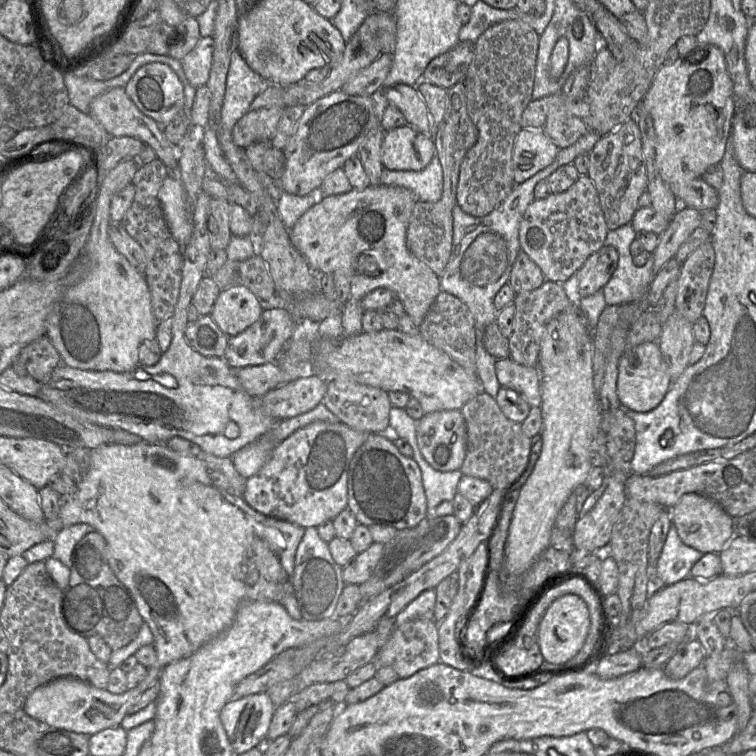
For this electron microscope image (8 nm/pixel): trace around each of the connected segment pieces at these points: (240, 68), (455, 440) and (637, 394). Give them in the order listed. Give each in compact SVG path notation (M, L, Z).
M236 50L232 55L226 79L221 107L222 128L232 132L237 121L269 84L271 83L250 68L239 50Z
M461 409L424 414L416 423L416 437L420 452L431 467L441 472L461 468L467 447Z
M658 341L644 342L626 349L618 360L617 393L622 406L637 412L649 412L664 399L672 380Z

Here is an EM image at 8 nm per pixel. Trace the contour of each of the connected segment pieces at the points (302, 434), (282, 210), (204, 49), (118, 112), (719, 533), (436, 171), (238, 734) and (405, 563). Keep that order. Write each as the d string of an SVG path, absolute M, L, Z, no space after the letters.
M316 421L297 430L273 449L268 461L255 475L246 479L244 500L263 515L286 520L304 528L317 527L325 520L333 520L347 508L349 465L369 434L371 433L352 429L341 422L324 421Z
M319 189L304 196L297 196L283 191L280 199L278 201L273 199L273 202L277 206L282 223L290 230L310 207L320 202L324 197Z
M202 37L193 50L180 60L189 83L195 88L206 85L209 79L213 50L213 38Z
M113 88L96 96L90 103L90 115L103 127L110 137L132 137L140 140L143 144L150 145L156 152L156 156L169 170L179 168L181 157L180 147L172 144L164 136L166 124L157 123L152 118L143 114L133 101L128 97L125 88Z
M686 493L672 509L668 510L671 514L671 523L675 525L681 541L703 554L719 554L735 535L734 518L720 504L706 496Z
M437 154L420 171L397 171L384 168L381 184L401 186L411 190L418 200L437 202L443 194L443 170Z
M267 693L231 699L220 712L220 720L235 755L258 747L266 741L275 707Z
M428 515L412 528L397 530L395 536L384 544L382 556L370 578L359 584L362 603L403 581L414 571L442 553L458 535L463 523L455 515Z

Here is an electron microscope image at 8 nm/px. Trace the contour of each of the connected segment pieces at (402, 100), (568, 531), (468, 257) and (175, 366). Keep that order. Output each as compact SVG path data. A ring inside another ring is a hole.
M397 84L384 91L388 104L396 106L405 116L409 125L435 142L437 127L428 108L416 88L406 84Z
M585 483L579 485L559 511L550 536L550 546L555 550L572 554L575 549L573 534L578 514L591 493Z
M589 132L581 136L573 145L559 149L555 160L543 170L523 183L515 184L512 192L499 207L483 217L474 217L464 212L456 204L453 208L453 241L452 250L440 277L440 287L463 301L471 311L476 330L476 370L482 384L482 391L494 399L500 388L493 357L483 345L486 327L496 321L498 311L494 306L494 297L500 288L509 282L509 277L518 252L519 225L527 207L534 201L534 188L538 182L546 180L551 173L562 165L573 163L579 155L588 154L601 136Z
M201 192L193 213L193 229L190 241L182 249L182 281L178 301L172 315L172 341L160 360L152 366L138 365L131 371L89 371L60 364L42 383L38 398L79 420L95 425L119 428L140 436L146 443L166 443L173 437L181 437L199 446L203 452L216 457L231 457L236 451L268 434L277 420L257 413L252 407L253 397L242 387L235 370L224 358L206 357L193 350L185 338L187 311L192 298L204 277L204 267L211 250L208 216L211 197ZM169 374L175 377L178 387L169 389L157 383L157 377Z

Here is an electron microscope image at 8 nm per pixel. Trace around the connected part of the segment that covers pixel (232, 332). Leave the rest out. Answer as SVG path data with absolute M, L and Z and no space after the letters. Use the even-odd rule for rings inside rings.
M233 286L220 291L210 316L228 336L235 336L259 320L262 302L245 286Z

